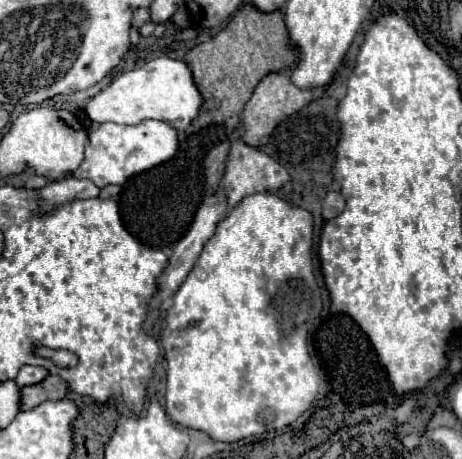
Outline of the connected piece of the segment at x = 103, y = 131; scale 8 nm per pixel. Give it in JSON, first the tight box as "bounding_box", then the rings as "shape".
{"bounding_box":[72,121,178,189],"shape":[[[140,121],[138,125],[118,125],[118,123],[102,123],[90,131],[86,143],[86,159],[84,163],[72,173],[76,179],[90,179],[100,189],[106,185],[124,185],[126,179],[148,171],[178,151],[178,133],[162,121]]]}

